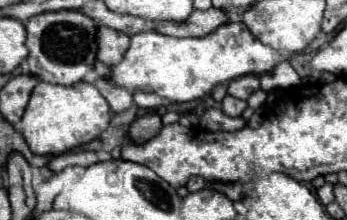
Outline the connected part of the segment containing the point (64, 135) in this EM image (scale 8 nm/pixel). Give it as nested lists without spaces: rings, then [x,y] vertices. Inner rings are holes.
[[[40,81],[32,91],[32,97],[28,101],[28,107],[18,129],[24,135],[32,153],[62,155],[96,139],[108,127],[110,117],[110,105],[94,85],[76,83],[70,87],[62,87]]]

